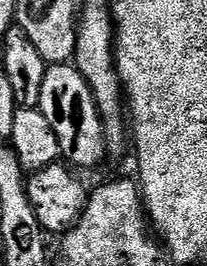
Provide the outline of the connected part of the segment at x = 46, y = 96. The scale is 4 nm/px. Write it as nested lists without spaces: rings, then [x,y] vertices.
[[[72,64],[47,65],[47,76],[43,76],[43,89],[37,109],[43,112],[43,116],[47,116],[51,129],[55,131],[55,136],[59,136],[61,158],[70,167],[78,171],[89,170],[92,166],[99,165],[101,161],[106,161],[103,120],[97,111],[95,96],[91,96],[91,88],[87,80],[83,80],[76,66]]]

